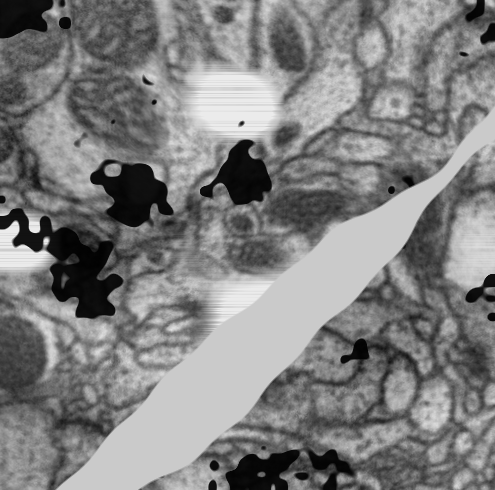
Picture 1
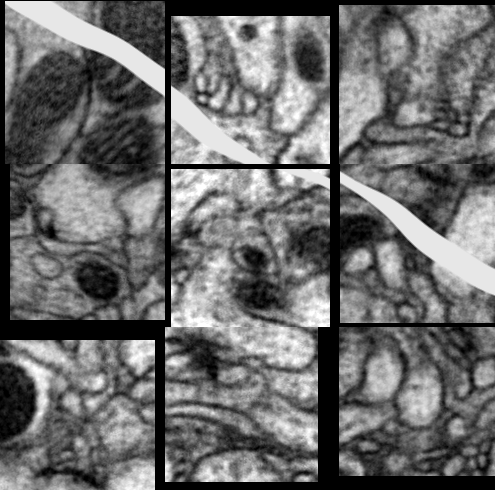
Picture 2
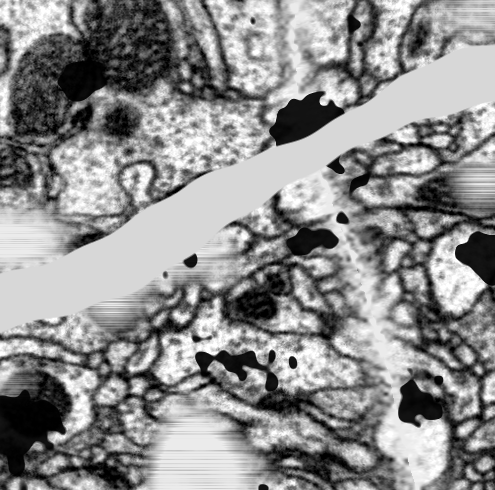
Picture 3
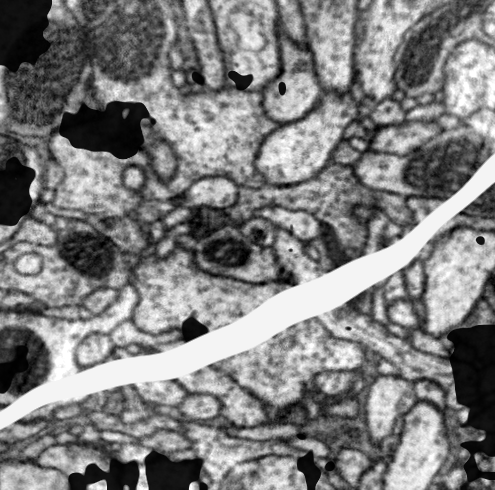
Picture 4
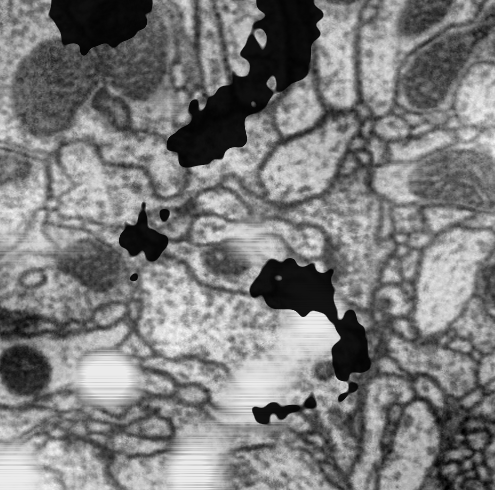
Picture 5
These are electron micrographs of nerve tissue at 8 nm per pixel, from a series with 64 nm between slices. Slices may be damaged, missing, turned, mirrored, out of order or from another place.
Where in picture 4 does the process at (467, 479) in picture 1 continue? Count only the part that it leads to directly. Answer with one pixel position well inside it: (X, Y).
(456, 477)

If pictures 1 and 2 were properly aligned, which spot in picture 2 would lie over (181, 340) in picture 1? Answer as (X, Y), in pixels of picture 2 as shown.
(182, 376)

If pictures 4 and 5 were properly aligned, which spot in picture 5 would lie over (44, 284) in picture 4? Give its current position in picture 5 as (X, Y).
(51, 297)

